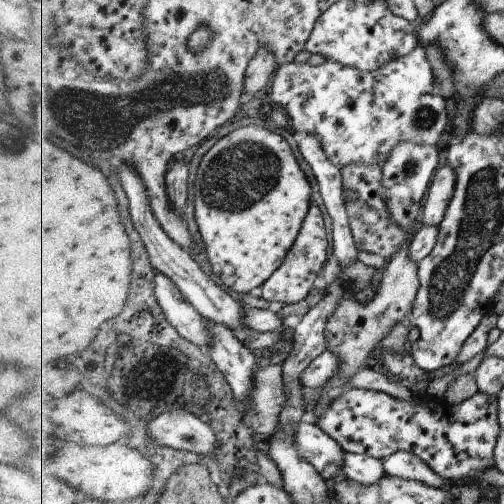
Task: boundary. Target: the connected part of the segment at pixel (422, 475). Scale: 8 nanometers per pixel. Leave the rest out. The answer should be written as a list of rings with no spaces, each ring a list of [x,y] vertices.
[[[399,450],[399,452],[383,458],[383,464],[385,464],[386,473],[391,477],[421,480],[436,488],[443,488],[447,484],[446,478],[435,473],[427,462],[423,462],[415,454],[406,451]]]

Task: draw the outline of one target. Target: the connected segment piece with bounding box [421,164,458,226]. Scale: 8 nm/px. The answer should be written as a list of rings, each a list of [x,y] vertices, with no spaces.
[[[444,164],[431,182],[427,203],[423,208],[421,221],[426,226],[440,226],[445,219],[449,204],[457,190],[455,168]]]

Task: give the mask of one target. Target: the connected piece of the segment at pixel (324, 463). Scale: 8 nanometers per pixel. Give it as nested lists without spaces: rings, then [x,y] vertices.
[[[307,418],[295,428],[295,444],[301,458],[307,458],[327,482],[344,477],[342,473],[346,451],[314,421]]]

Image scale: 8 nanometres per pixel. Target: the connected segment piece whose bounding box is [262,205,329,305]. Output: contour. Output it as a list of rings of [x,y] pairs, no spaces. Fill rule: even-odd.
[[[312,205],[298,240],[283,262],[282,268],[279,268],[265,284],[262,284],[262,297],[269,302],[275,300],[286,305],[301,303],[311,295],[313,282],[317,276],[321,276],[327,256],[329,256],[329,238],[327,238],[325,218],[323,218],[321,208]]]

